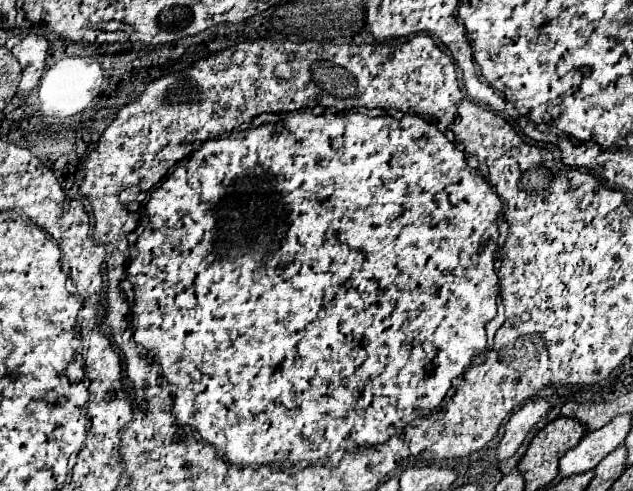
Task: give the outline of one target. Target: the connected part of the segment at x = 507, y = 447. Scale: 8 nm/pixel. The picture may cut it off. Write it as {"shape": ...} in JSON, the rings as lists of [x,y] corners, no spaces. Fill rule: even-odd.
{"shape":[[[537,400],[537,402],[529,402],[523,408],[519,408],[509,422],[505,424],[505,434],[499,442],[499,446],[495,448],[495,456],[499,462],[507,460],[509,456],[515,454],[515,450],[521,446],[521,442],[525,440],[527,432],[531,430],[531,426],[535,422],[541,420],[541,416],[545,416],[549,410],[549,404],[545,400]]]}

